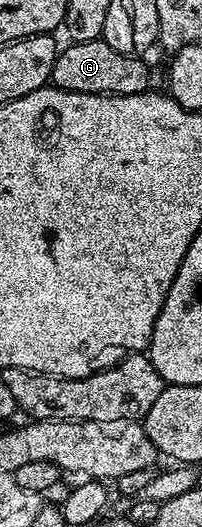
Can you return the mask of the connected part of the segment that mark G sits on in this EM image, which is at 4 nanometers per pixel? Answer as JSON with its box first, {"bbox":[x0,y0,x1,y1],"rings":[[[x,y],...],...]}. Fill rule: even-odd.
{"bbox":[51,39,149,95],"rings":[[[102,39],[99,41],[74,41],[57,52],[51,84],[57,89],[75,93],[113,93],[134,95],[149,92],[148,65],[143,56],[131,57],[114,51]]]}

